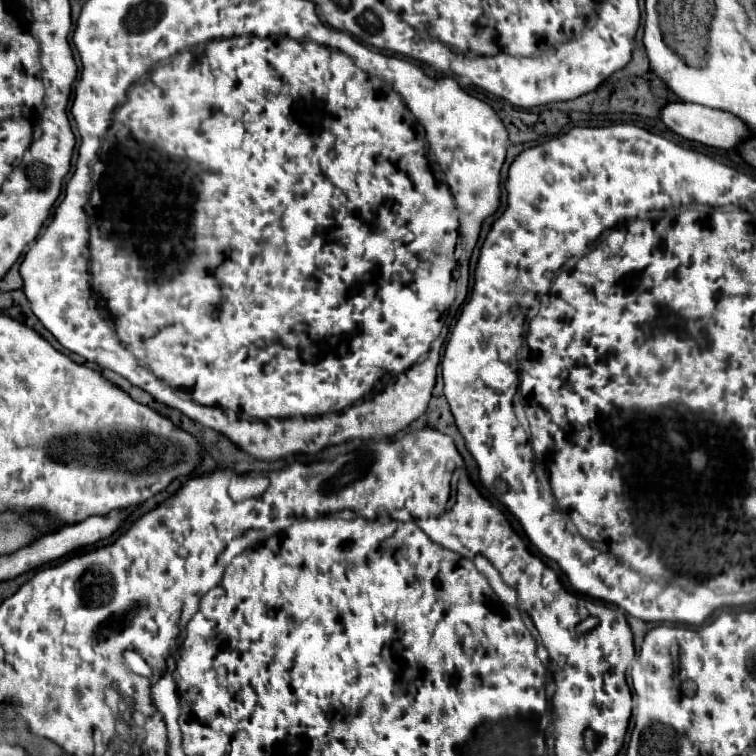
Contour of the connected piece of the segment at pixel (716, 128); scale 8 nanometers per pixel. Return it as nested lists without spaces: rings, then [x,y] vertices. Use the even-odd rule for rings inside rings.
[[[673,101],[667,103],[661,113],[659,113],[661,121],[675,131],[677,135],[689,139],[689,141],[697,141],[709,147],[719,147],[719,149],[735,149],[743,139],[751,137],[749,129],[745,127],[745,123],[737,117],[733,117],[733,113],[721,111],[721,109],[709,109],[705,105],[697,105],[697,103],[683,103],[683,101]]]

